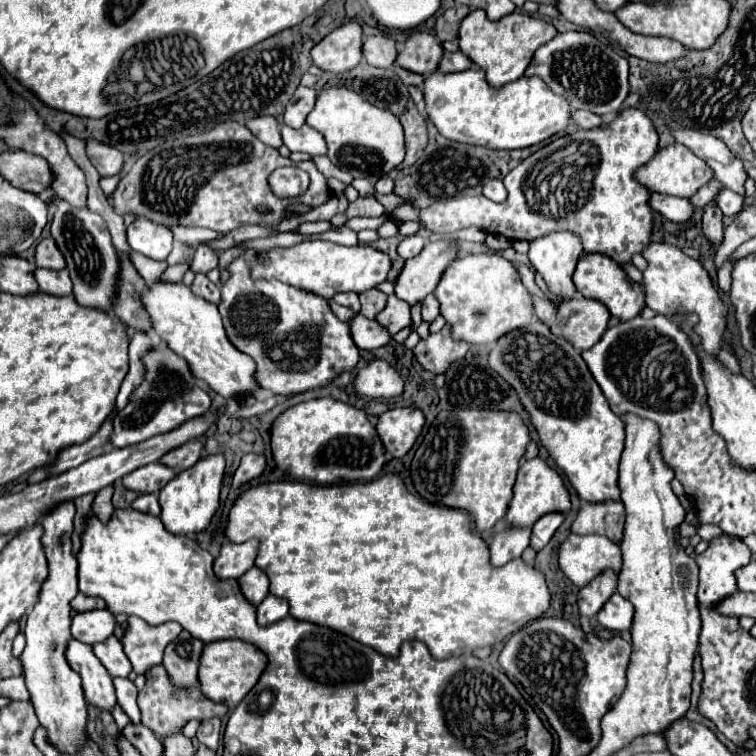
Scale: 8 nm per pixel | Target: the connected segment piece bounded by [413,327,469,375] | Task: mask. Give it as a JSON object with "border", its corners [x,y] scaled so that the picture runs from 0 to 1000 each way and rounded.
{"border":[[[586,433],[581,440],[573,440],[562,451],[554,451],[552,459],[546,462],[546,470],[562,491],[583,496],[602,478],[612,475],[618,462],[620,456],[615,451],[599,451],[594,433]]]}

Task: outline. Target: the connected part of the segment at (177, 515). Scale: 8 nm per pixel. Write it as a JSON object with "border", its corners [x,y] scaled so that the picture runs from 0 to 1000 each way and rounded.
{"border":[[[292,599],[274,602],[263,607],[253,620],[245,620],[237,628],[231,628],[213,647],[210,652],[213,689],[221,702],[234,708],[255,708],[255,705],[266,705],[276,694],[279,684],[290,673],[290,649],[292,649],[295,623],[298,623],[298,604]]]}

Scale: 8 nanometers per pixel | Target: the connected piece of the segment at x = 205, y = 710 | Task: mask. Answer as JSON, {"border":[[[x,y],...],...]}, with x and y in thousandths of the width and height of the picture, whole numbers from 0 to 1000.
{"border":[[[205,880],[200,885],[194,885],[192,890],[192,909],[184,914],[181,922],[184,938],[187,938],[187,956],[192,962],[197,962],[210,978],[231,970],[234,964],[239,964],[250,951],[276,951],[276,948],[295,948],[300,943],[300,935],[295,930],[284,930],[279,925],[274,925],[263,909],[250,911],[247,917],[231,914],[231,909],[226,909],[221,888],[216,880]]]}

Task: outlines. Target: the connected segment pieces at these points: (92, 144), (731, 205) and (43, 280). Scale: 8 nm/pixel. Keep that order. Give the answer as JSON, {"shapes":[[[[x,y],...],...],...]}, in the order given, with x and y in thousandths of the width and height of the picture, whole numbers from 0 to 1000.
{"shapes":[[[[115,187],[115,205],[134,234],[155,231],[155,229],[163,229],[165,224],[163,202],[157,202],[147,192],[136,192],[131,187]]],[[[954,247],[954,250],[948,253],[948,258],[946,258],[946,269],[948,269],[948,274],[956,279],[956,284],[970,287],[970,284],[975,284],[975,282],[980,279],[980,274],[983,274],[983,258],[978,258],[978,255],[972,255],[972,253],[962,250],[962,247]]],[[[49,356],[46,369],[52,374],[52,385],[73,393],[94,390],[94,369],[89,356],[70,358],[70,356]]]]}

